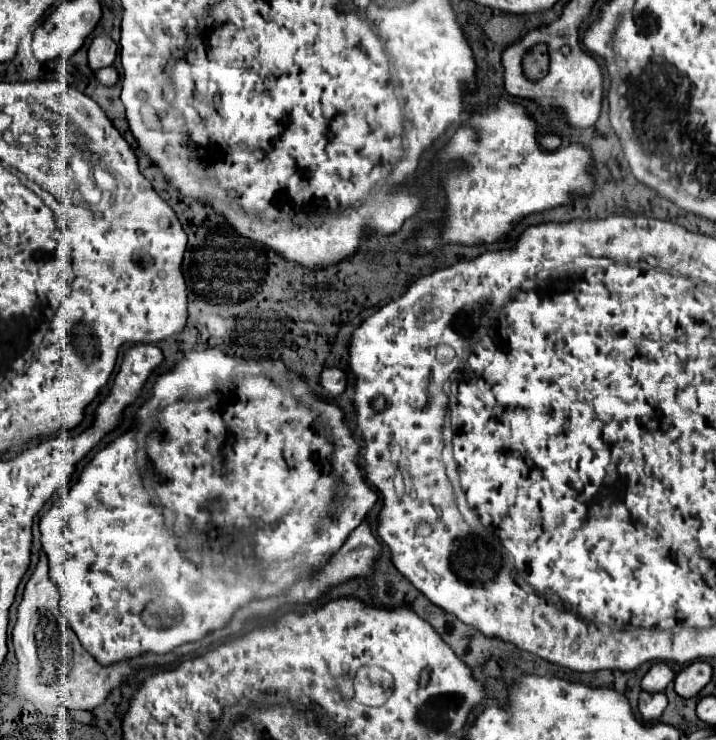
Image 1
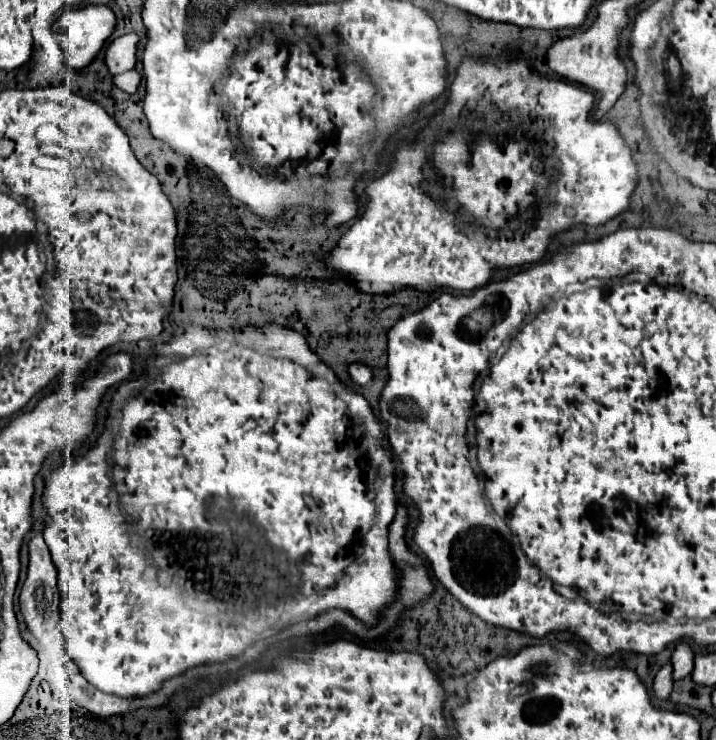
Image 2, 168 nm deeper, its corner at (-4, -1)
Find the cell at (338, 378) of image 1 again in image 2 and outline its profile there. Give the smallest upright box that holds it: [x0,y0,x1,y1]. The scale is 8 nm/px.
[349,364,373,386]

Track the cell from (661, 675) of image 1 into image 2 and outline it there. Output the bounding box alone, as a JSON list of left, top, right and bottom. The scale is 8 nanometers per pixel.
[671,642,693,680]

